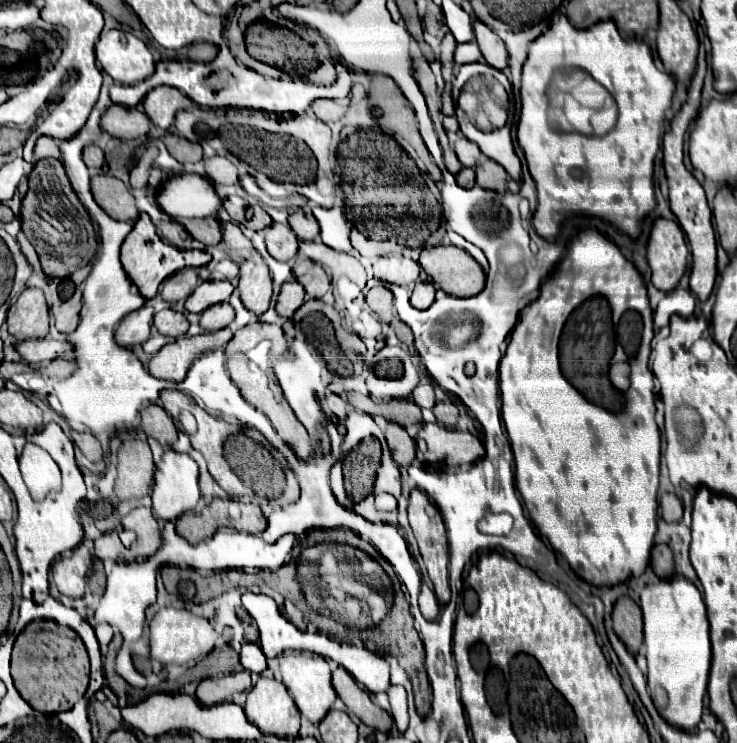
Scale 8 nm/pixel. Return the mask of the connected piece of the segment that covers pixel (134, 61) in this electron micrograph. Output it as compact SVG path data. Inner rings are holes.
M119 29L101 33L95 54L103 71L121 85L135 85L139 81L145 81L155 71L153 55L145 47L145 43Z

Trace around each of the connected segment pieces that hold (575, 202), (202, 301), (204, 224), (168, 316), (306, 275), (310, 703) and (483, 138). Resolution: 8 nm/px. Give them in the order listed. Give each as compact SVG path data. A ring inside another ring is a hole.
M565 15L529 47L521 83L521 119L517 141L525 153L527 167L537 185L539 205L533 217L535 231L543 239L555 239L569 215L587 215L611 223L631 239L641 233L641 221L655 209L653 159L659 151L667 111L675 93L675 81L657 69L643 41L625 41L615 23L601 21L579 31ZM581 69L601 83L617 103L617 123L607 135L581 135L557 131L547 117L547 89L555 71Z
M203 281L185 301L185 309L191 313L203 313L211 305L223 303L233 293L233 285L229 281Z
M191 219L191 221L179 221L197 241L205 245L217 245L221 241L223 229L217 219Z
M173 309L157 311L153 323L161 335L169 335L169 337L181 337L189 329L189 321L185 319L185 315Z
M297 259L291 271L293 271L295 281L299 281L305 287L305 293L311 299L321 299L327 293L329 285L331 285L331 281L329 281L327 273L323 271L323 267L315 265L307 259Z
M283 653L283 655L279 655L279 665L281 665L281 675L283 675L283 685L289 689L299 711L311 723L319 723L331 711L333 701L337 699L335 689L331 685L329 663L315 653Z
M461 109L457 111L457 119L459 119L459 127L461 127L463 135L465 135L469 141L477 143L483 155L487 155L489 159L497 161L515 181L521 179L521 161L519 161L519 157L517 157L515 151L513 151L511 129L509 129L507 125L501 127L501 129L497 129L497 131L483 133L483 131L479 131L479 129L467 119L467 115L465 115Z

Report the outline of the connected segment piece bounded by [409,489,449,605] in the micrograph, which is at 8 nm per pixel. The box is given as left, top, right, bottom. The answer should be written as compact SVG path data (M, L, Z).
M415 489L411 493L411 499L409 499L409 523L411 523L411 529L413 529L413 535L419 543L419 551L421 551L421 557L427 565L427 573L433 581L433 587L435 587L435 595L439 599L441 605L445 605L449 601L449 583L447 583L447 565L449 565L449 553L447 553L447 535L445 535L445 525L443 525L443 517L441 513L435 513L439 511L431 499L421 493L419 489Z

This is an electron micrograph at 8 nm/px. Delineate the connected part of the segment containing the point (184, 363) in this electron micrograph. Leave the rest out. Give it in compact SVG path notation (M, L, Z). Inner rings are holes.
M225 327L215 333L203 333L197 337L169 343L159 353L153 355L153 359L149 361L149 373L157 379L167 379L167 381L179 383L185 379L195 357L199 357L207 351L225 347L231 337L233 337L231 329Z

